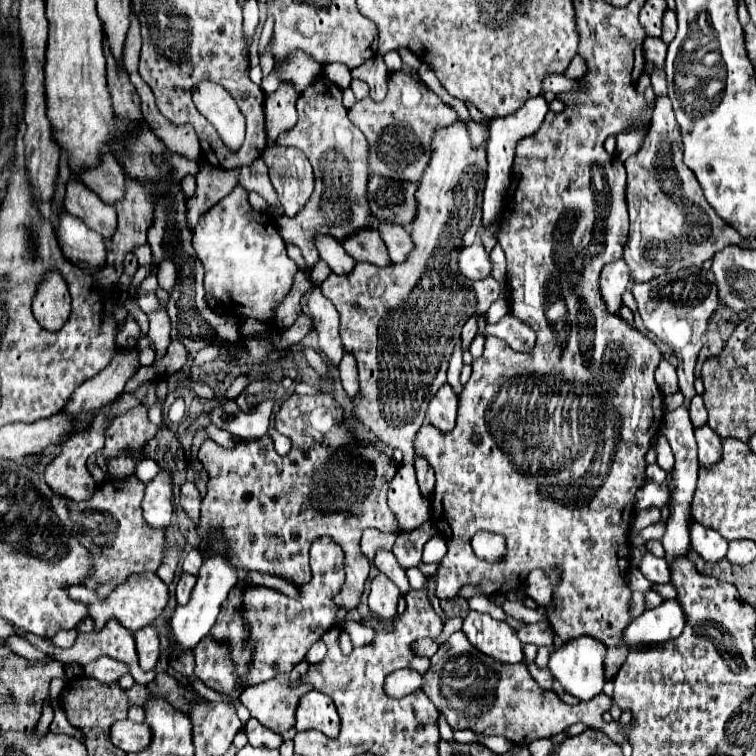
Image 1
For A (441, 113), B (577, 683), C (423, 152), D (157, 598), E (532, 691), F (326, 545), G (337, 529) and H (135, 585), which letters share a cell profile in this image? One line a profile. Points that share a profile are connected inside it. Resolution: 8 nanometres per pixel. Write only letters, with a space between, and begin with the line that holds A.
A C
B
D H
E
F
G

